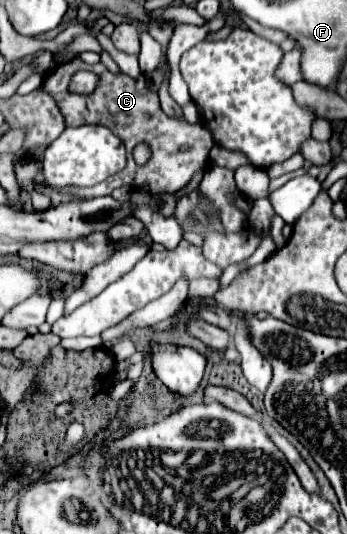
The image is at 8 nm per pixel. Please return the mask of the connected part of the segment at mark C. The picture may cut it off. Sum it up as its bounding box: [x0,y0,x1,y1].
[42,58,214,198]

